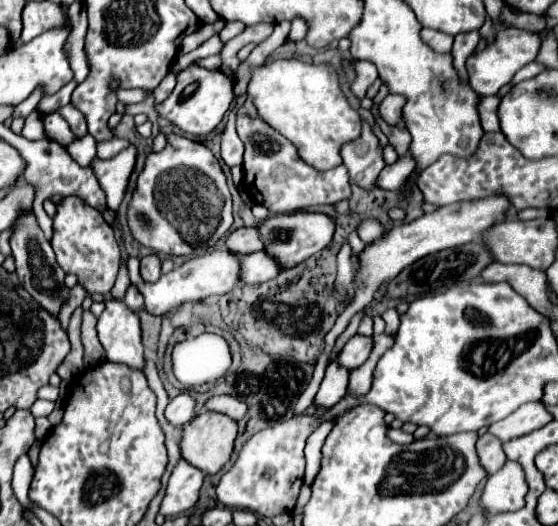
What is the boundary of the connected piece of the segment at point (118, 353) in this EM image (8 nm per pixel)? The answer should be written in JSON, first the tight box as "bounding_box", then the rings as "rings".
{"bounding_box":[98,300,144,372],"rings":[[[106,300],[106,308],[98,318],[98,338],[106,350],[106,358],[144,372],[144,346],[140,340],[138,316],[126,308],[122,300]]]}

